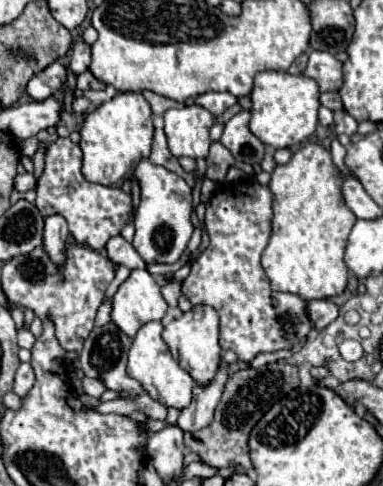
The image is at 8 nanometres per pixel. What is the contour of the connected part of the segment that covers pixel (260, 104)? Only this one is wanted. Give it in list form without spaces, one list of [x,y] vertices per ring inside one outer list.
[[[261,71],[255,77],[255,87],[251,91],[251,121],[249,129],[271,149],[291,147],[313,135],[317,127],[319,85],[305,75],[291,75],[287,71]]]

